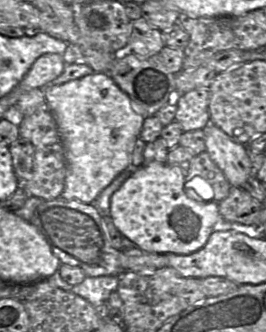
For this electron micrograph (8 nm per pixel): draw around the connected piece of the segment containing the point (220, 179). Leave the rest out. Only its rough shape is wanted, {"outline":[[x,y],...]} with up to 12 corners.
{"outline":[[207,151],[193,157],[185,176],[196,176],[213,187],[214,201],[232,186]]}

